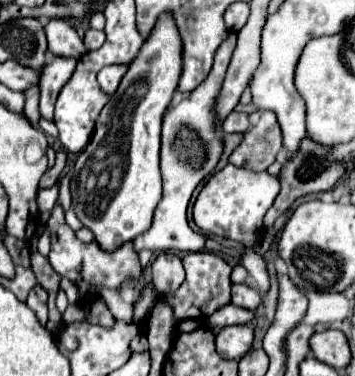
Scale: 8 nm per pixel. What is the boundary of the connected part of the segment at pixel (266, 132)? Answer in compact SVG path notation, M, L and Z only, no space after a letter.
M264 111L258 125L244 133L240 145L232 151L228 161L236 167L266 171L268 165L276 161L278 151L282 149L282 133L272 111Z

